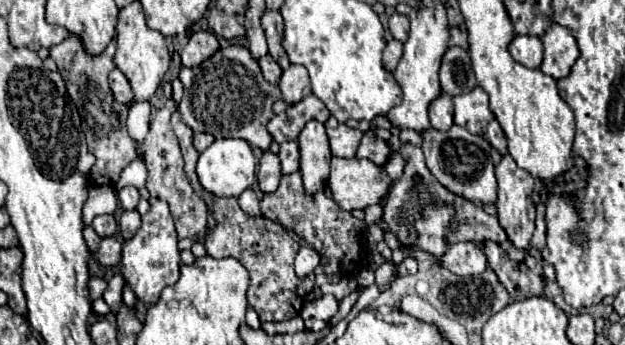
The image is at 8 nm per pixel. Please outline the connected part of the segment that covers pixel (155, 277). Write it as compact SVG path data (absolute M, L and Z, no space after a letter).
M149 199L151 207L141 217L139 231L123 243L123 261L121 261L121 273L125 281L131 285L135 295L145 303L155 303L163 291L163 287L177 283L179 279L179 249L177 249L177 233L175 225L169 213L169 207L163 199Z

